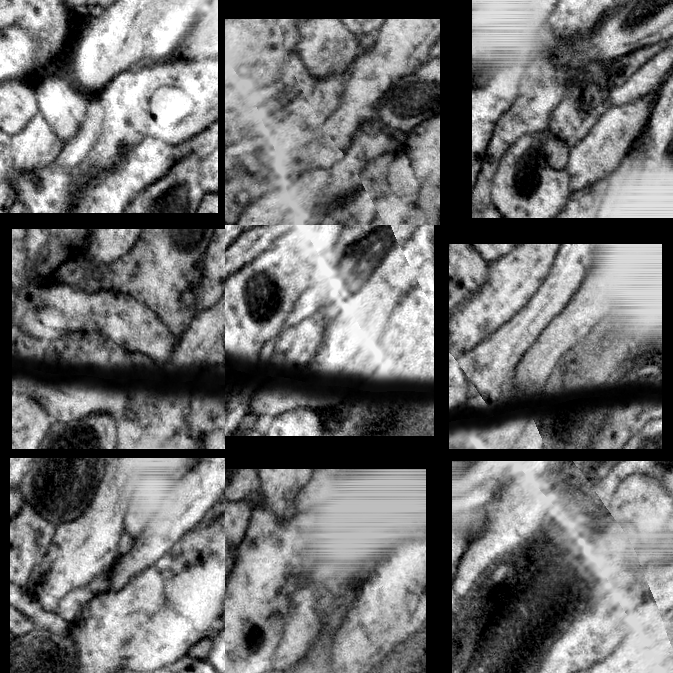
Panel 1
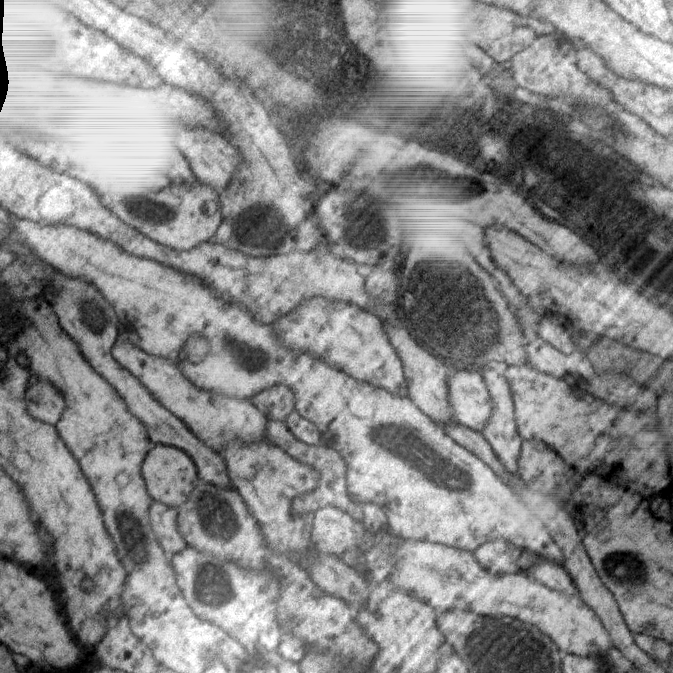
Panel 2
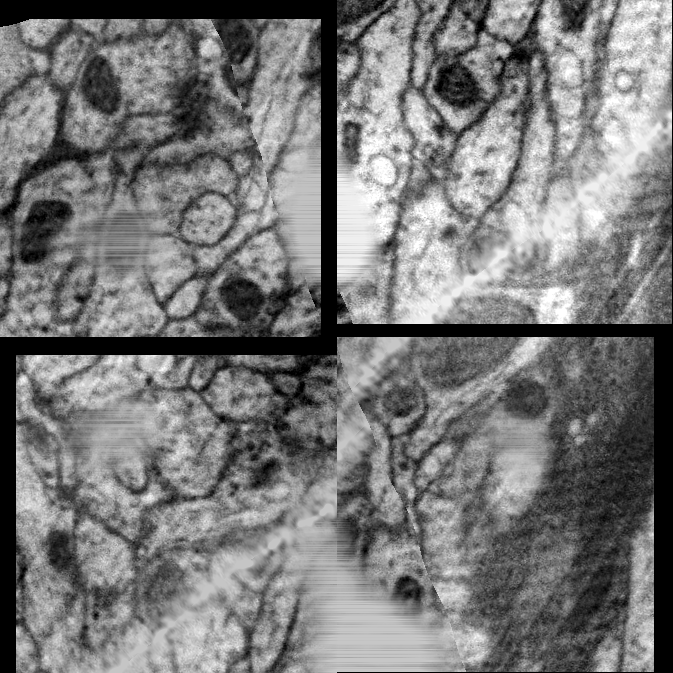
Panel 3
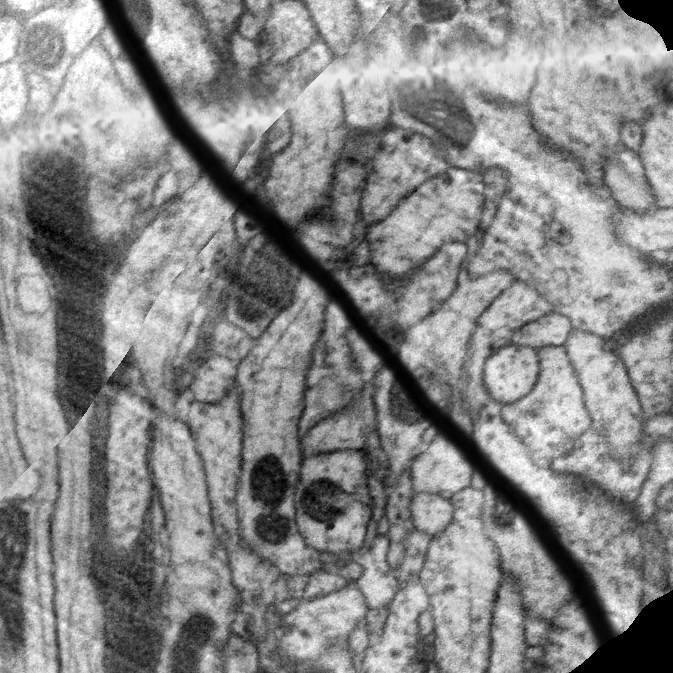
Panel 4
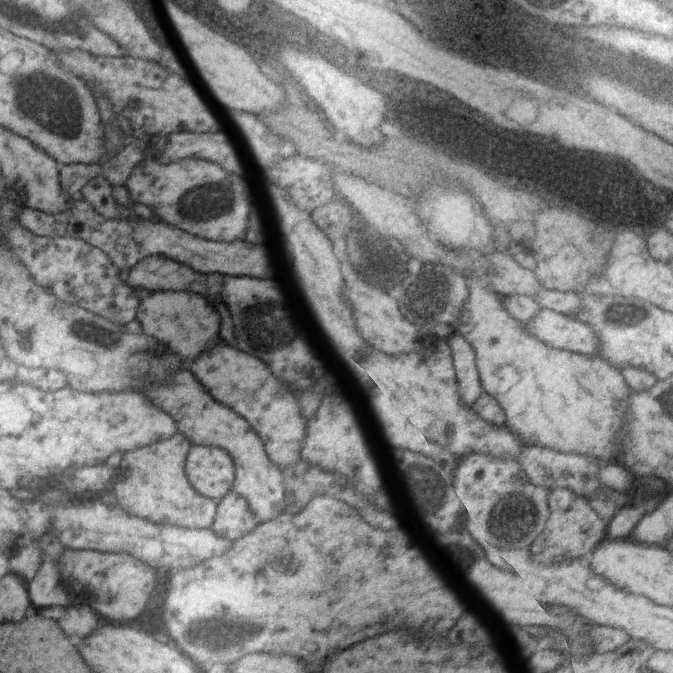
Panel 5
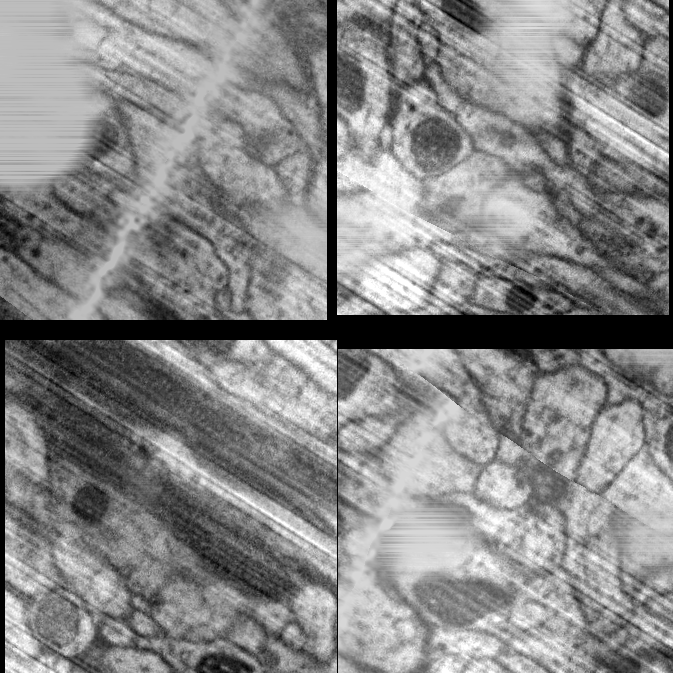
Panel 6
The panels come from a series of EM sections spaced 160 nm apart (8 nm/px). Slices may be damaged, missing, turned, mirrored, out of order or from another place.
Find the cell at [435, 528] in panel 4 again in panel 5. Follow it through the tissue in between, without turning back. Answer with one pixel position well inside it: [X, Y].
[154, 274]

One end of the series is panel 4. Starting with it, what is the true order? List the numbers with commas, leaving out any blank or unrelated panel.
4, 5, 6, 3, 1, 2

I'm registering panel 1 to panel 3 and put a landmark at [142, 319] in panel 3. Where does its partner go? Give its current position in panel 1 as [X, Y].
[189, 294]

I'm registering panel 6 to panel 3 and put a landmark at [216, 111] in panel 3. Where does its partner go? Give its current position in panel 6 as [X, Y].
[364, 415]

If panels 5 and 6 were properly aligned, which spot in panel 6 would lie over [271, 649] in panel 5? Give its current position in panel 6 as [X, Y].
[512, 620]

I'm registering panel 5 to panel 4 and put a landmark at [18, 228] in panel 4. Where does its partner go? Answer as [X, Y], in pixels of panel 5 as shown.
[579, 131]

